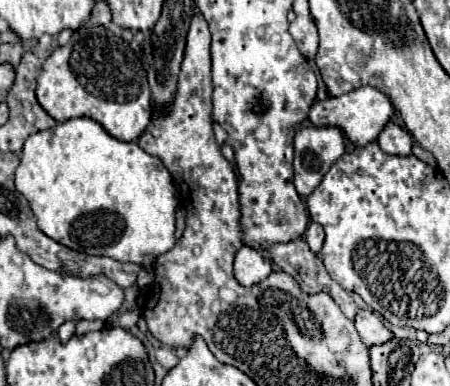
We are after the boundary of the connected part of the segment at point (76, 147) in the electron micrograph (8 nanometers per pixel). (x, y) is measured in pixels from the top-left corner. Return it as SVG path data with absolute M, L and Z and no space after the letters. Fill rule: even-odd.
M70 119L54 129L30 135L24 143L20 165L16 169L16 189L30 203L38 229L74 251L86 255L106 255L116 261L151 267L158 255L170 251L176 243L174 213L178 199L172 175L158 157L148 155L134 141L126 143L112 137L94 119Z

